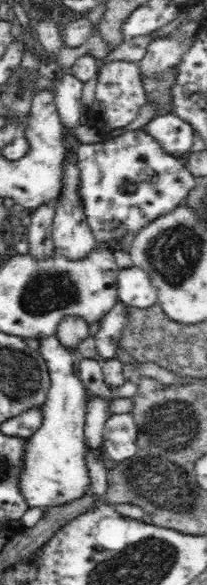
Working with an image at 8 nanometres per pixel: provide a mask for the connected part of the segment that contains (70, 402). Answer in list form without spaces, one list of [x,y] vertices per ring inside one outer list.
[[[53,336],[52,339],[41,340],[39,342],[41,344],[41,356],[43,357],[43,359],[45,359],[45,363],[48,365],[50,387],[47,393],[47,399],[41,408],[43,409],[43,423],[41,427],[39,427],[39,429],[33,435],[31,435],[30,438],[26,438],[25,453],[23,454],[23,457],[21,457],[22,468],[19,470],[18,473],[18,489],[22,493],[22,497],[29,507],[49,508],[51,506],[62,506],[63,504],[68,504],[69,502],[72,502],[77,498],[81,498],[85,495],[90,494],[90,477],[88,474],[88,467],[86,466],[87,461],[85,457],[87,456],[87,453],[84,438],[84,424],[86,423],[86,412],[88,403],[85,402],[87,401],[87,398],[85,398],[85,395],[87,395],[87,389],[84,386],[84,382],[81,381],[80,376],[77,376],[77,374],[75,374],[75,366],[73,366],[73,363],[75,363],[76,359],[74,359],[74,357],[70,355],[70,351],[68,351],[68,349],[61,345],[56,336]]]

